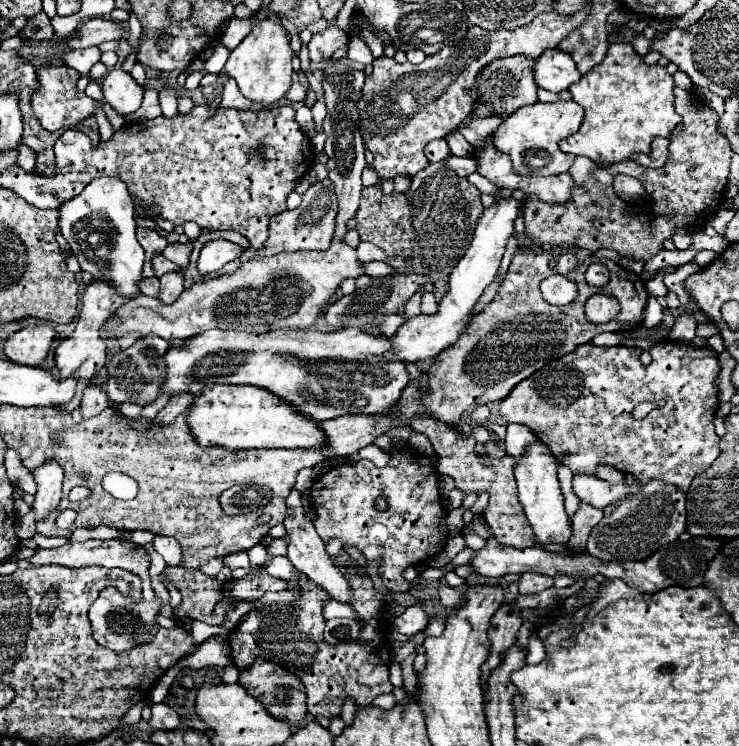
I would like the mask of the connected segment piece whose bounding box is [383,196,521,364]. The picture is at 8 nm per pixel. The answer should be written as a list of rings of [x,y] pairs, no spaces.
[[[507,196],[507,198],[501,198],[499,202],[495,202],[491,208],[483,210],[467,254],[457,262],[457,266],[449,274],[447,292],[441,298],[437,312],[435,314],[419,314],[419,316],[407,320],[405,324],[401,324],[399,330],[389,338],[391,348],[383,354],[383,360],[399,360],[403,364],[433,360],[435,356],[439,356],[439,352],[443,352],[445,348],[455,344],[455,340],[459,340],[459,336],[467,330],[467,326],[475,318],[473,308],[479,302],[483,290],[497,276],[507,238],[511,236],[513,222],[519,214],[519,206],[521,206],[519,200]]]

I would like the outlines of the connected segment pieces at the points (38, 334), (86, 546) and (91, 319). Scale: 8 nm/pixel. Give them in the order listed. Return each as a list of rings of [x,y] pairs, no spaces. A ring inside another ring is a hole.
[[[29,324],[19,332],[13,332],[3,342],[3,352],[11,362],[39,366],[51,350],[55,330],[45,324]]]
[[[113,538],[113,540],[85,540],[85,542],[73,542],[73,544],[65,544],[59,548],[51,548],[51,550],[37,550],[31,556],[31,564],[33,566],[43,566],[43,564],[59,564],[59,566],[69,566],[69,568],[79,568],[79,566],[105,566],[105,568],[123,568],[127,572],[137,574],[143,580],[143,599],[151,601],[156,597],[151,587],[151,579],[149,576],[149,550],[145,546],[139,546],[131,540],[121,540],[121,538]]]
[[[93,280],[91,284],[87,284],[85,290],[83,290],[83,296],[81,296],[81,302],[83,302],[83,306],[81,306],[81,314],[79,314],[79,320],[77,320],[77,326],[75,326],[73,334],[71,334],[69,338],[63,338],[63,340],[59,342],[59,346],[55,348],[55,362],[57,362],[57,368],[59,368],[59,372],[61,372],[59,378],[67,378],[67,376],[77,376],[77,378],[79,378],[79,386],[77,386],[77,392],[75,392],[73,400],[63,406],[63,408],[69,410],[69,412],[79,406],[83,388],[91,382],[91,378],[93,378],[93,376],[105,366],[105,362],[107,362],[105,340],[103,340],[101,334],[99,334],[103,322],[105,322],[119,306],[125,304],[125,300],[123,300],[119,294],[115,294],[115,290],[113,290],[109,284],[105,284],[103,280]]]

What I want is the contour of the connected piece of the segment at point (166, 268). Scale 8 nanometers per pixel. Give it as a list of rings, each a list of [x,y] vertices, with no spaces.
[[[161,252],[153,254],[151,264],[153,264],[153,272],[155,272],[155,276],[163,276],[165,272],[171,272],[171,270],[181,270],[177,264],[169,262],[169,260],[167,260],[167,258],[165,258]]]

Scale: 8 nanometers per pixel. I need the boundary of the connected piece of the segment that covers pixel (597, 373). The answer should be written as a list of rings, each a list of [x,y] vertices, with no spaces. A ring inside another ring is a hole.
[[[587,342],[575,352],[543,366],[535,376],[521,380],[519,386],[501,400],[499,412],[507,422],[523,424],[535,432],[573,474],[593,474],[599,464],[609,464],[625,474],[637,476],[639,482],[663,480],[687,492],[691,480],[719,458],[719,436],[713,428],[713,416],[719,406],[715,388],[715,376],[719,374],[717,354],[711,348],[693,348],[683,342],[661,342],[653,346],[649,366],[641,364],[641,354],[641,348],[607,348]],[[641,402],[659,402],[659,406],[643,420],[635,420],[633,410]]]

